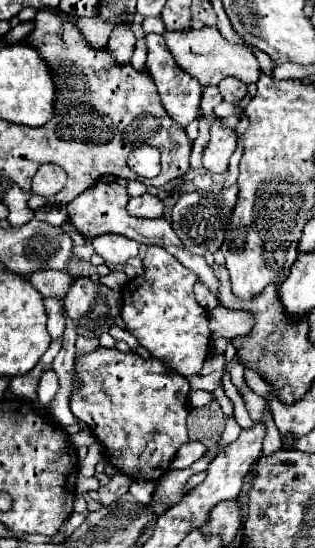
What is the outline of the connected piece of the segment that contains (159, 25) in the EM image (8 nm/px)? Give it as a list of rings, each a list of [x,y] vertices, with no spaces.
[[[147,17],[143,21],[143,31],[145,33],[165,33],[165,25],[159,17]]]

